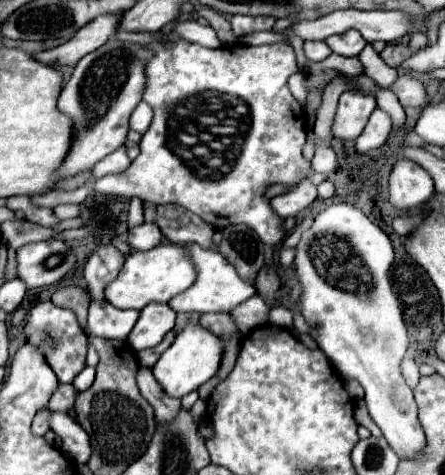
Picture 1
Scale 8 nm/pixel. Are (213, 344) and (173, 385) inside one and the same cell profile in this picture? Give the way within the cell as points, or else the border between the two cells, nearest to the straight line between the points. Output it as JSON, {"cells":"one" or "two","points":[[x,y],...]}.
{"cells":"one","points":[[188,361]]}

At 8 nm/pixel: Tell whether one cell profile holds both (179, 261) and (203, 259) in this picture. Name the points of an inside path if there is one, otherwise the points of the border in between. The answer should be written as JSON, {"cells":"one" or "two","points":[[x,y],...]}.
{"cells":"two","points":[[168,304],[176,295],[181,295],[193,286],[197,279],[197,267],[194,265],[193,260],[190,259],[186,246]]}

